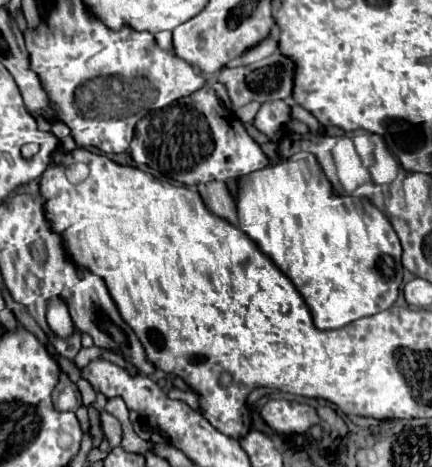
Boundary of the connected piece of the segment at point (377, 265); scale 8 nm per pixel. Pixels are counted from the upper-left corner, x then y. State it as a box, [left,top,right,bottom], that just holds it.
[238,153,402,329]

